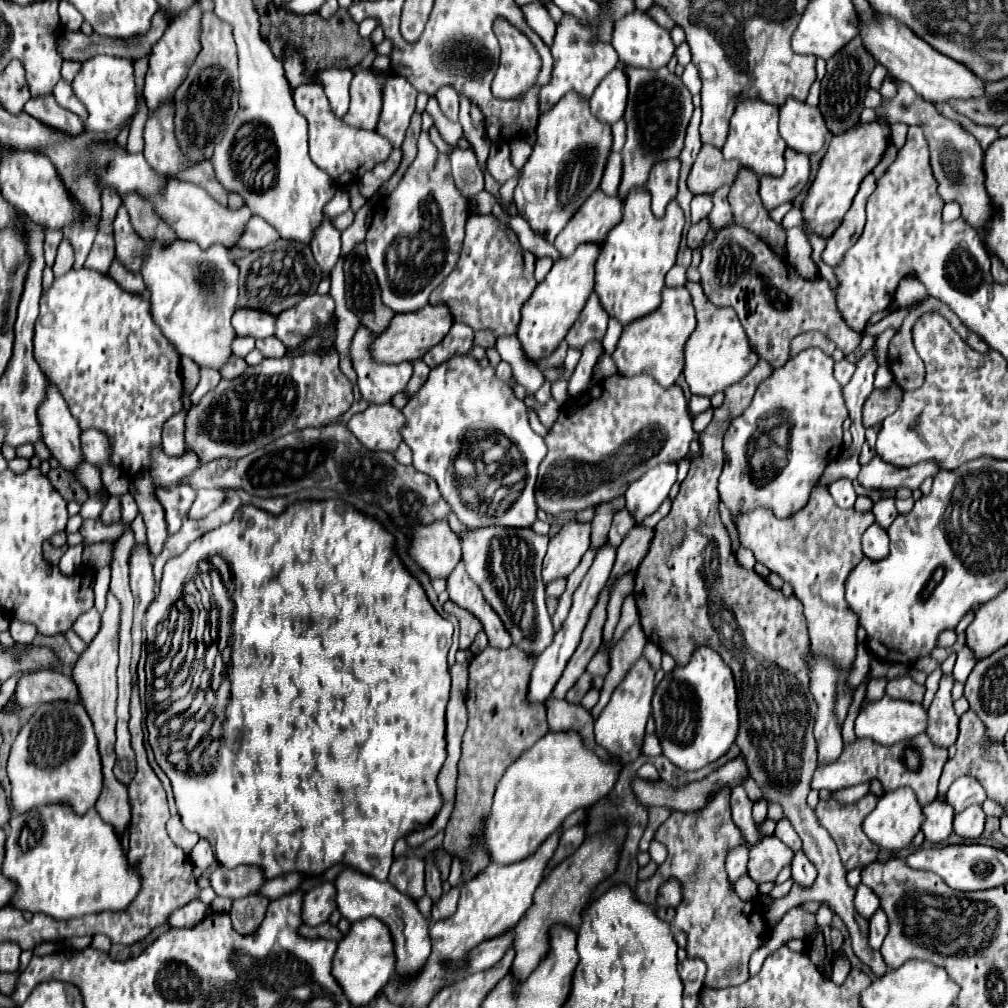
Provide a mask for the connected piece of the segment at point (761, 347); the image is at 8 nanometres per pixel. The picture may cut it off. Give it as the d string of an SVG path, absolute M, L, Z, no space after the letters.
M746 228L720 230L714 242L702 248L698 272L708 300L716 306L730 306L736 310L750 338L750 346L772 368L784 366L788 360L790 340L802 332L822 332L844 354L850 354L860 344L862 334L854 332L844 322L828 282L822 278L816 278L814 282L802 280L792 266L786 266L786 262L774 254L766 242Z

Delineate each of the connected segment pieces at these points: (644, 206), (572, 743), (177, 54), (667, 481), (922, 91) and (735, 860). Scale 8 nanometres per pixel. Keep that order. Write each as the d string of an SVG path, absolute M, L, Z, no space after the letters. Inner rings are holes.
M636 186L624 198L624 220L614 226L600 244L596 262L596 292L604 310L624 324L656 310L664 288L666 272L676 264L678 244L684 228L684 210L672 200L662 218L656 218L650 208L650 192L646 186Z
M548 732L544 738L540 738L532 748L524 750L506 770L506 774L500 778L492 802L490 816L486 818L484 828L484 846L488 850L488 856L496 864L516 864L528 856L532 856L538 846L556 832L556 828L564 822L566 816L570 816L578 808L592 806L598 798L606 796L620 772L620 762L602 762L592 750L582 746L582 740L576 732L566 734L552 734Z
M194 4L184 14L180 14L176 20L172 20L172 24L166 28L162 40L158 40L156 46L152 46L150 68L146 72L146 84L144 84L144 100L150 110L156 110L160 104L172 100L178 86L186 80L188 68L194 64L194 60L200 52L200 36L198 36L200 34L200 16L202 16L202 12Z
M658 464L626 490L626 510L636 522L654 514L676 482L676 464Z
M876 14L874 20L862 22L860 36L864 40L864 46L868 46L868 52L880 64L884 64L896 80L910 84L914 92L922 96L926 102L948 102L952 98L970 100L970 98L980 98L986 94L984 78L974 74L962 62L956 62L954 58L940 54L930 44L920 40L908 26L892 20L890 16Z
M740 846L728 854L726 870L728 870L728 878L732 882L736 882L740 876L748 874L748 848L746 846Z

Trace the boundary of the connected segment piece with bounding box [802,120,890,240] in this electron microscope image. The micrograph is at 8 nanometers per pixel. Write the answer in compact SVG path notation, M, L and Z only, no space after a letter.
M876 120L870 124L860 124L856 128L850 128L848 132L836 134L830 140L828 150L820 160L816 178L810 184L806 198L802 202L802 218L808 230L818 232L824 240L828 240L836 232L836 228L842 224L844 214L852 206L852 200L858 192L862 178L868 172L872 172L874 166L880 162L888 138L890 138L890 126Z

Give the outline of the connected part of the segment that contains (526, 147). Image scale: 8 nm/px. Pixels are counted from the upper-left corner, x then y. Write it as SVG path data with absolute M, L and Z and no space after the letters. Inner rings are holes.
M516 138L510 142L510 160L516 168L522 168L526 164L530 152L532 152L532 146L524 138Z

